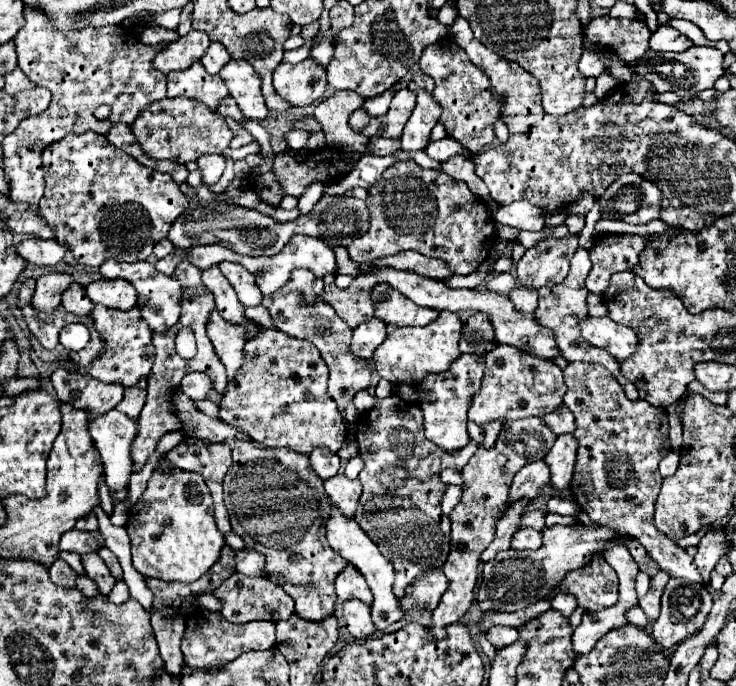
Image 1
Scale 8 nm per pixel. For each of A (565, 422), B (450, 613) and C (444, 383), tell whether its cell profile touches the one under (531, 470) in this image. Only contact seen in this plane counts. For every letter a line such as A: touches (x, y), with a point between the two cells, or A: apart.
A: apart
B: touches (509, 490)
C: apart

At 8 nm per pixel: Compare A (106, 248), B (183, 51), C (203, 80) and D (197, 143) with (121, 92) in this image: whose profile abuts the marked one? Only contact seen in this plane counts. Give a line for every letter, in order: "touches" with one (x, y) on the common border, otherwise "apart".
A: touches (54, 143)
B: touches (153, 60)
C: touches (166, 85)
D: touches (146, 107)

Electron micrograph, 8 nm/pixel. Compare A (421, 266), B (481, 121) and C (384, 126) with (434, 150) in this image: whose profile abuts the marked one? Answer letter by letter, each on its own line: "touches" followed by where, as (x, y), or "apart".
A: apart
B: touches (459, 143)
C: apart

